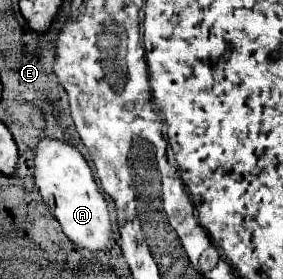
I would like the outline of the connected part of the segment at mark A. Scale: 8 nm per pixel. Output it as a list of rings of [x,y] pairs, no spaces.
[[[41,140],[33,158],[33,178],[45,205],[63,226],[65,236],[91,252],[103,250],[111,238],[107,200],[101,196],[87,160],[77,148],[61,140]]]

